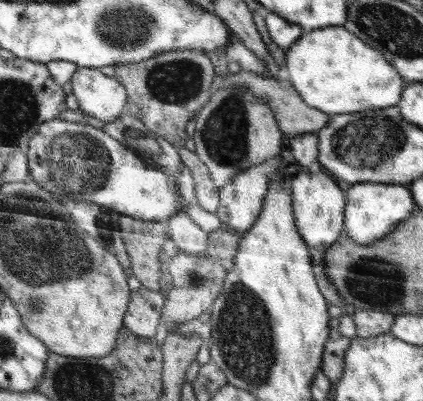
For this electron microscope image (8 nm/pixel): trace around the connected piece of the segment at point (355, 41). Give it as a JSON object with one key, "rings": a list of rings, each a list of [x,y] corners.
{"rings":[[[342,26],[304,31],[286,50],[285,67],[301,99],[330,115],[395,106],[404,93],[400,73],[384,55]]]}

